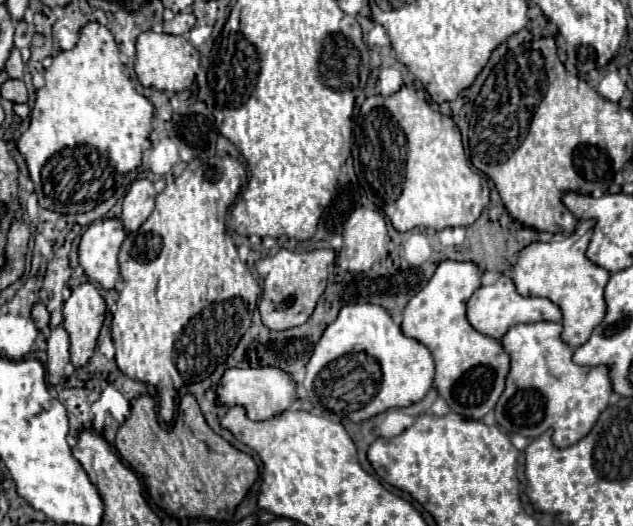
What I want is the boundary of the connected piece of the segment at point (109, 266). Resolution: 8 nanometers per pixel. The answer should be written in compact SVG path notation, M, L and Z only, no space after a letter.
M120 219L94 221L82 235L78 253L80 265L90 281L100 283L104 289L114 289L120 279L118 251L126 239Z

